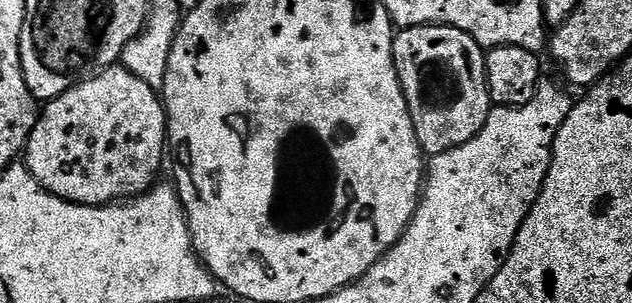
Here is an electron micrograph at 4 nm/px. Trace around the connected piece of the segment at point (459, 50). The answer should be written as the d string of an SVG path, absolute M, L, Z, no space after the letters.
M407 26L398 29L394 33L393 63L395 64L395 72L397 73L399 84L403 88L403 96L407 100L407 108L411 112L411 124L415 128L415 136L426 155L432 156L443 152L451 152L451 148L459 148L463 144L467 144L467 140L474 138L483 128L483 124L487 124L491 103L489 101L489 89L487 88L487 76L485 75L485 56L486 51L481 45L471 36L467 36L467 32L463 32L459 28L451 28L450 26Z

